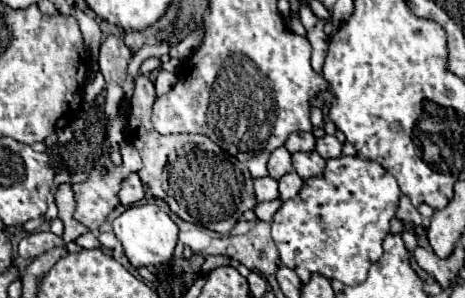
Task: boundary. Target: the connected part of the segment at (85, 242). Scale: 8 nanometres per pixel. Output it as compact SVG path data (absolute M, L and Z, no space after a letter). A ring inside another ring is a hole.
M90 231L87 232L86 234L80 236L76 241L75 241L79 246L82 248L86 249L102 249L102 245L99 242L98 238L94 236Z

